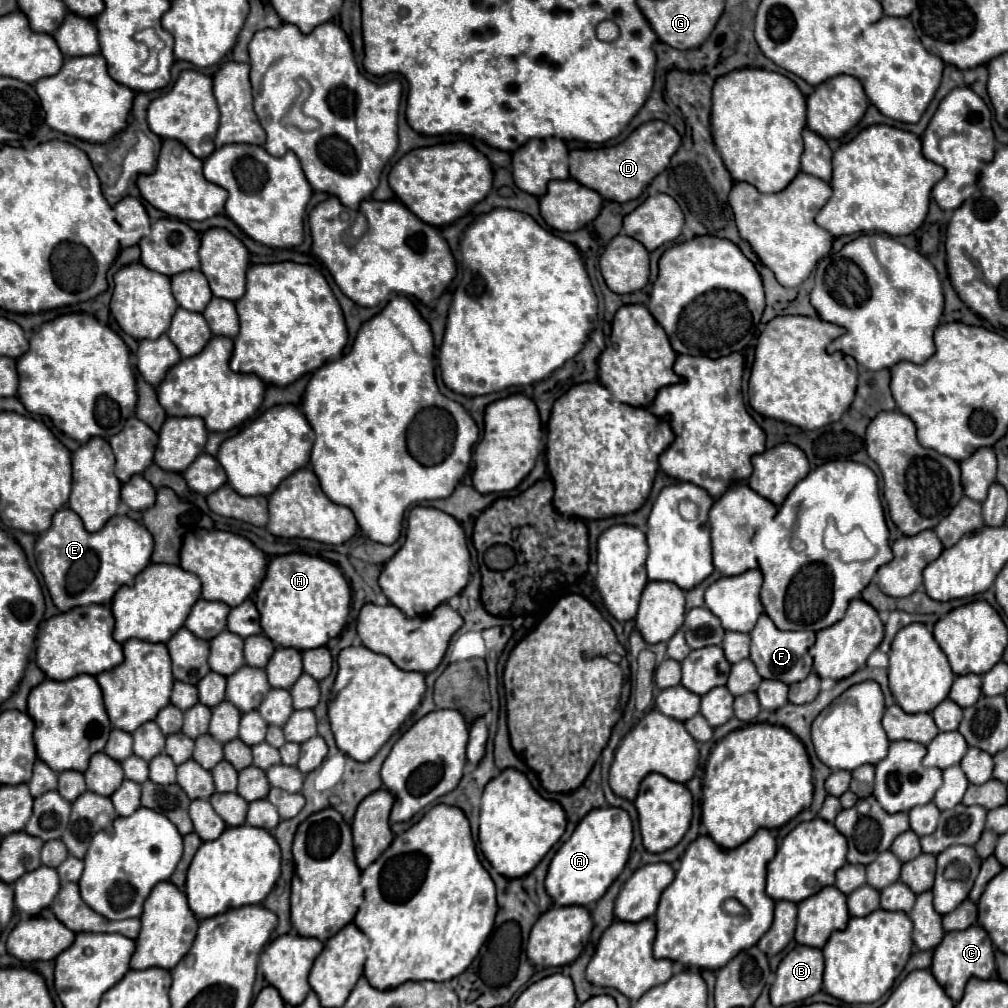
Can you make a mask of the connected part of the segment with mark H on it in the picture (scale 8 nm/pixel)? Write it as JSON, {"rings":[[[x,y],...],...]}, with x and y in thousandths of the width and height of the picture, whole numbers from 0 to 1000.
{"rings":[[[286,549],[268,556],[252,598],[258,606],[258,620],[274,642],[304,646],[338,629],[346,611],[347,592],[347,580],[333,559],[304,549]]]}

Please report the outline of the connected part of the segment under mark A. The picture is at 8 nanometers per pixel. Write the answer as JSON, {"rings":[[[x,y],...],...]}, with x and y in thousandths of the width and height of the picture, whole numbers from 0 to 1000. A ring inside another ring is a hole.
{"rings":[[[615,801],[587,803],[569,822],[567,830],[552,844],[542,868],[542,884],[552,898],[591,896],[617,866],[627,838],[627,813]]]}

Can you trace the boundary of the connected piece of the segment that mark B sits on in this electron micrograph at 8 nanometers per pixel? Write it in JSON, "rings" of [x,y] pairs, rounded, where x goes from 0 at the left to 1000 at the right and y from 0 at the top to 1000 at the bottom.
{"rings":[[[790,938],[772,957],[770,973],[764,979],[766,997],[798,993],[815,979],[817,949],[813,941]]]}

